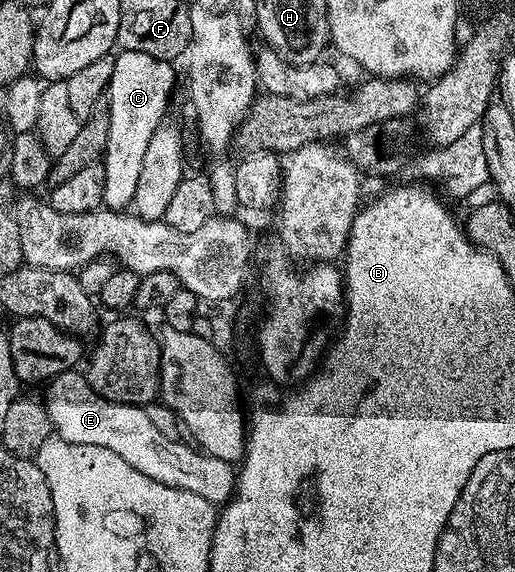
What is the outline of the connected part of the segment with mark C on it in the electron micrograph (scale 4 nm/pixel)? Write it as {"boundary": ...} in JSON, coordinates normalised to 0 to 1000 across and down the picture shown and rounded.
{"boundary":[[[229,89],[223,98],[223,122],[208,163],[212,219],[208,255],[200,285],[198,358],[221,367],[243,367],[262,346],[262,322],[270,318],[270,295],[278,290],[278,267],[293,250],[293,234],[322,208],[328,189],[328,131],[338,114],[326,105],[301,105],[293,94]]]}

